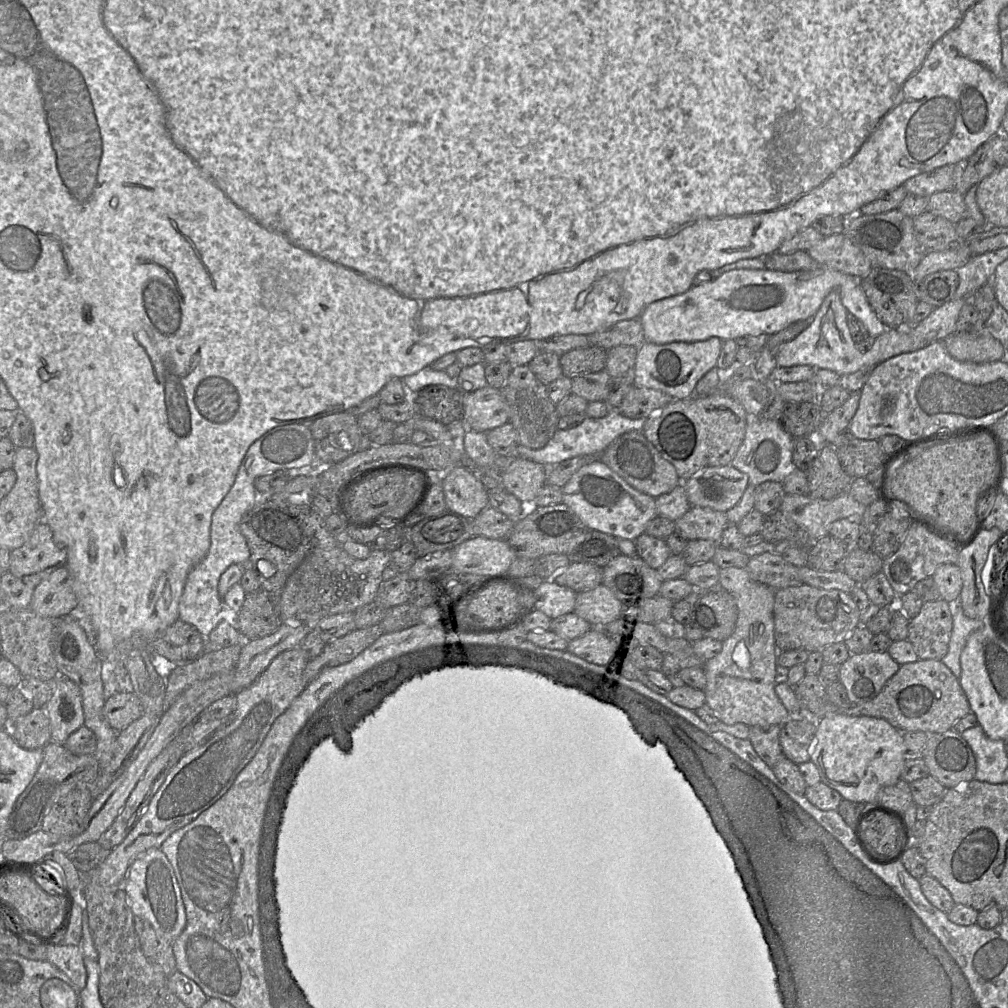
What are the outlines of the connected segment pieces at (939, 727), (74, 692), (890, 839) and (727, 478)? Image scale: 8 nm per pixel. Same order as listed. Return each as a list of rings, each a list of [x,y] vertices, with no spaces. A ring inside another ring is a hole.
[[[918,659],[912,663],[900,665],[898,671],[886,682],[880,693],[872,700],[860,704],[849,703],[848,705],[836,706],[829,702],[826,695],[826,702],[823,704],[822,711],[820,717],[837,714],[870,716],[885,719],[901,732],[935,733],[951,729],[954,723],[967,715],[971,709],[959,679],[942,661]]]
[[[57,677],[53,692],[44,707],[50,721],[51,742],[63,745],[69,736],[84,726],[81,689],[73,681]]]
[[[879,811],[871,812],[863,819],[860,837],[869,857],[879,862],[895,860],[902,843],[898,822]]]
[[[729,464],[705,468],[682,483],[692,506],[727,512],[739,502],[749,480]]]

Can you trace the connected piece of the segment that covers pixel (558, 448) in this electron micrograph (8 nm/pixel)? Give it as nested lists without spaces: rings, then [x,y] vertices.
[[[611,410],[601,418],[586,417],[581,424],[575,427],[568,429],[558,428],[553,438],[541,449],[531,449],[518,445],[516,455],[549,468],[576,456],[599,457],[620,435],[634,430],[642,430],[645,420],[646,418],[632,419],[624,416],[618,410]]]

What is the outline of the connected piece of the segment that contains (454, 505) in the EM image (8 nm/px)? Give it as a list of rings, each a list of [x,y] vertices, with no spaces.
[[[455,466],[443,473],[441,483],[446,507],[454,513],[471,520],[490,506],[485,486],[464,466]]]

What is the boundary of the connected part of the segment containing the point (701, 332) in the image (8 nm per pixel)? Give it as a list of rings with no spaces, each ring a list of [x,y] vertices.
[[[823,266],[798,272],[733,269],[711,282],[693,285],[683,294],[649,304],[639,318],[646,342],[655,344],[697,342],[711,337],[735,340],[749,335],[773,335],[793,323],[811,321],[832,291],[839,292],[844,307],[864,324],[871,338],[886,330],[869,304],[860,280]]]

